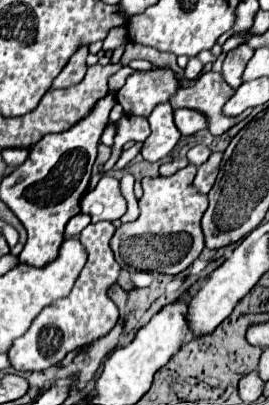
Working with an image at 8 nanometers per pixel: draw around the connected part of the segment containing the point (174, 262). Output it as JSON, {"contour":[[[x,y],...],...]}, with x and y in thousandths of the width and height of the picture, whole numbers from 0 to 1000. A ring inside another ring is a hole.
{"contour":[[[703,405],[651,425],[643,435],[532,440],[532,489],[517,494],[524,528],[502,548],[450,553],[413,588],[413,617],[450,662],[502,672],[606,672],[665,677],[717,642],[740,637],[762,598],[747,573],[747,533],[770,519],[770,484],[717,464],[725,410]],[[502,583],[576,583],[576,588],[502,588]]]}

